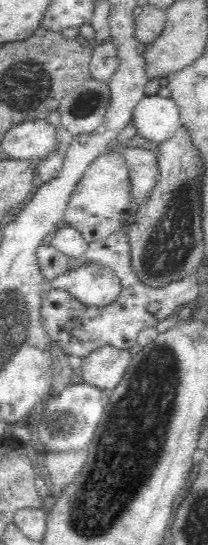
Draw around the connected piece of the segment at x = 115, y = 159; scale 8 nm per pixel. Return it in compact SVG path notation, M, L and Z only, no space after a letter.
M120 151L99 155L86 168L70 196L63 221L78 228L86 242L98 241L112 234L127 217L130 206L130 180L126 158Z

